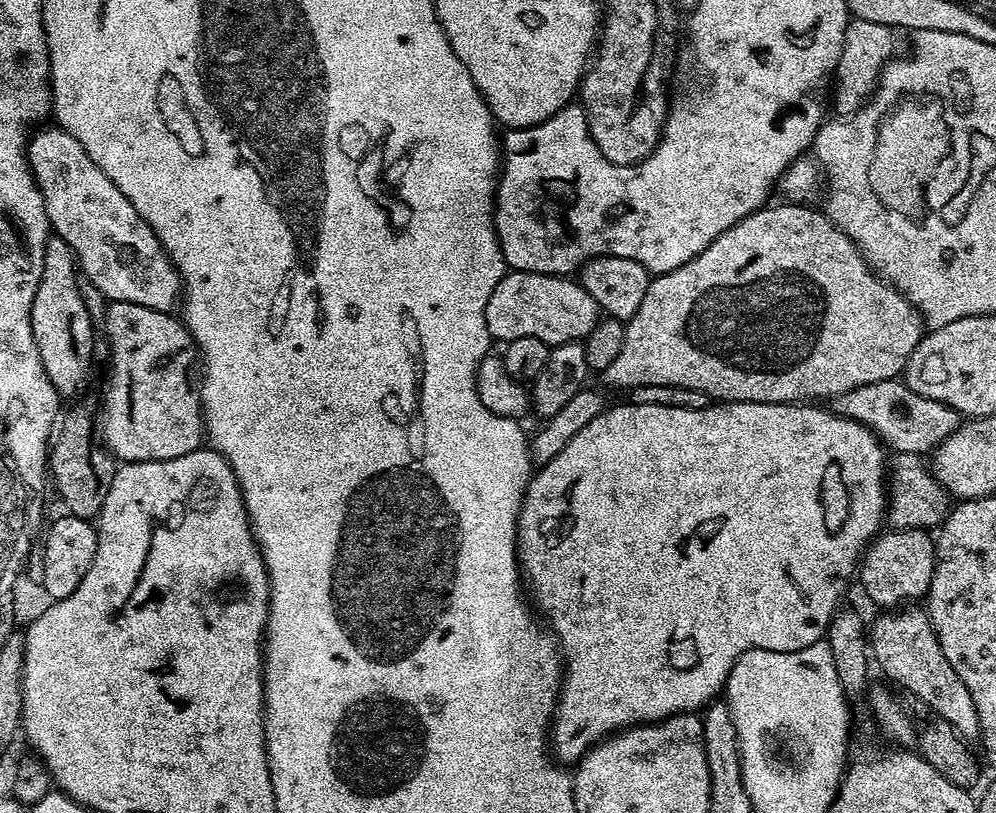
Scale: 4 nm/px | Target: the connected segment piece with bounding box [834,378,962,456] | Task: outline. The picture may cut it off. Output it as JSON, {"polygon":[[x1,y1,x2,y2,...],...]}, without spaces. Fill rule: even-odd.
{"polygon":[[900,378,886,382,870,382,870,386,858,386,835,397,834,411,854,422,865,424,881,444,893,453,909,452,915,456,935,452,936,447,946,438,950,438,950,434,954,434,954,430,962,423,959,412,942,402,934,402,934,398,926,398,910,390]]}

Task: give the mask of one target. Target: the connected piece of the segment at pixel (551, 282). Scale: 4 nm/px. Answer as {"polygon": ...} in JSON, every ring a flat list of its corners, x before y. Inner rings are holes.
{"polygon":[[505,271,486,302,486,326,493,341,538,338,549,346,583,341,602,319,598,302,575,279,533,272]]}

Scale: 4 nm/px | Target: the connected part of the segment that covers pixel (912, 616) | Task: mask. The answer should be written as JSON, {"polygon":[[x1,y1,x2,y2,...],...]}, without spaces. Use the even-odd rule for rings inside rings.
{"polygon":[[904,606,899,610,888,610,870,628,870,652,874,664,881,668,896,684,904,684,928,708,933,708,941,720,949,720,965,740,972,742,979,737,980,723,974,698,966,690,966,682,954,674,954,666,942,654,942,646,936,637,927,611,920,606]]}

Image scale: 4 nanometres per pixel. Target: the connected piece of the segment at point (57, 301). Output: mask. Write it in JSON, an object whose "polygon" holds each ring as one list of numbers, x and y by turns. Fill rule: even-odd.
{"polygon":[[49,235,46,254,42,258,42,278,32,303,32,333,44,372,64,398,75,397,81,391,79,388,83,386,88,367,92,364,92,316,80,293,79,283,76,256,70,246,62,242,60,236]]}

